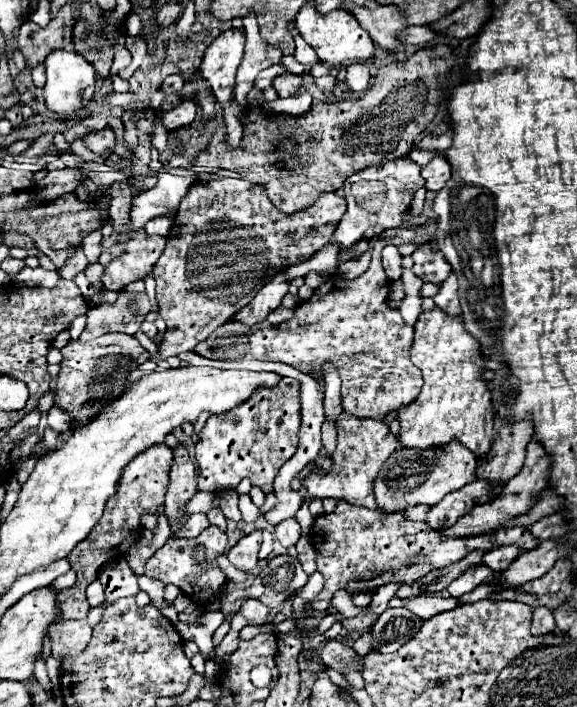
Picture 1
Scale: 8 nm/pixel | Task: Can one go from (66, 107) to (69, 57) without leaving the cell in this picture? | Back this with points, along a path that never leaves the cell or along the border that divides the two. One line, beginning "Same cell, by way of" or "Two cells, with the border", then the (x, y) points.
Same cell, by way of (63, 103)

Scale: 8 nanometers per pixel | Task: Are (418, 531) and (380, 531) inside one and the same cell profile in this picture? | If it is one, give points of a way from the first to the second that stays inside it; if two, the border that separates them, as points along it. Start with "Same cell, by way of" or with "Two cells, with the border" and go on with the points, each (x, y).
Same cell, by way of (400, 532)

